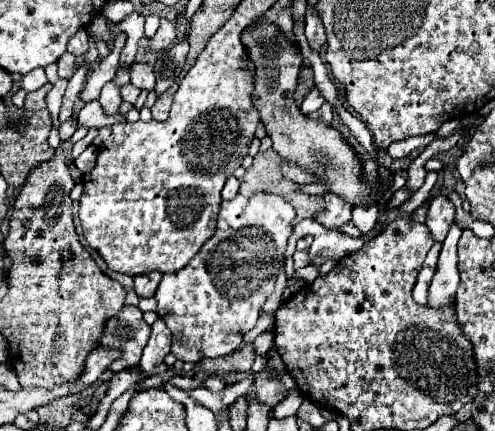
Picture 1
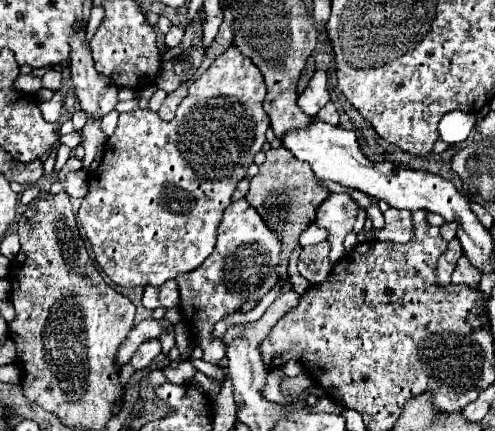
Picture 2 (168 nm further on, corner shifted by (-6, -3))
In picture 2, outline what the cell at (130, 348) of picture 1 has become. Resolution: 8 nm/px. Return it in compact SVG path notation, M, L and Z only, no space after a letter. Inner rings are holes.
M148 340L148 342L144 342L144 344L136 350L136 354L132 356L130 364L132 364L136 370L146 368L158 354L160 354L160 340Z

